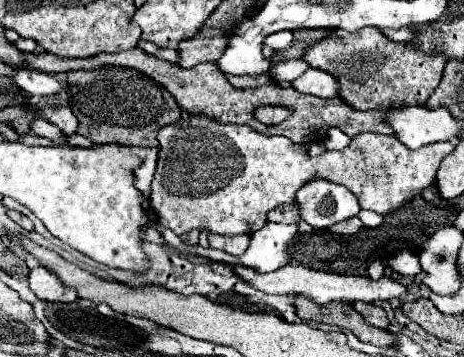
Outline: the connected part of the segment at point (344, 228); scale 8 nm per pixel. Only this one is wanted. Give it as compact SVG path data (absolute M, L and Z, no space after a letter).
M355 216L355 218L351 218L351 220L343 220L343 222L337 222L337 224L333 224L333 226L329 226L329 230L333 232L333 234L343 234L343 236L349 236L349 234L357 234L359 230L361 230L361 220Z

